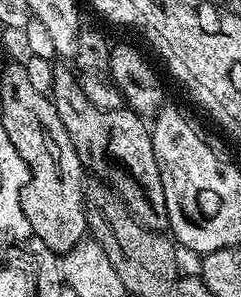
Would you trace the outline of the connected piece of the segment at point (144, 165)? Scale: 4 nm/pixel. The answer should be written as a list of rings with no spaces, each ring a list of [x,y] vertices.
[[[60,65],[53,68],[53,94],[51,96],[55,109],[59,113],[59,121],[63,121],[63,129],[67,129],[67,137],[71,137],[71,145],[75,145],[75,153],[79,153],[79,161],[82,168],[94,171],[98,180],[104,181],[108,186],[112,187],[121,200],[125,202],[125,207],[135,217],[135,221],[139,221],[141,227],[146,227],[148,231],[164,232],[169,226],[169,218],[167,217],[167,201],[163,197],[163,181],[159,177],[159,165],[155,161],[155,149],[153,148],[153,133],[150,124],[146,122],[142,116],[130,109],[122,109],[119,111],[108,111],[107,109],[95,109],[95,105],[91,105],[91,101],[87,101],[87,97],[80,87],[80,81],[77,78],[74,68],[67,65],[67,67],[60,67]]]

